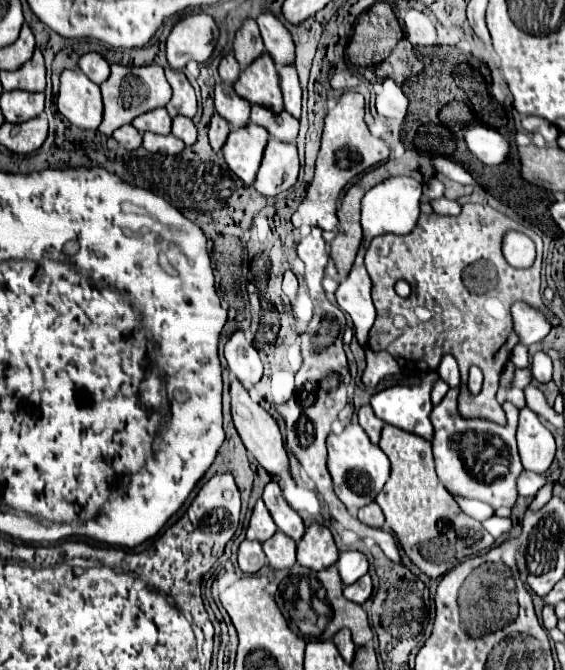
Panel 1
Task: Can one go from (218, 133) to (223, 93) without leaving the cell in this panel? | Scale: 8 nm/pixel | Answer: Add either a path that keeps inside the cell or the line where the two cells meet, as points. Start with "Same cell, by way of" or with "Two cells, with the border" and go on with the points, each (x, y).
Two cells, with the border (216, 111), (221, 116), (223, 116), (223, 118), (227, 119), (227, 122), (231, 125), (232, 129)

